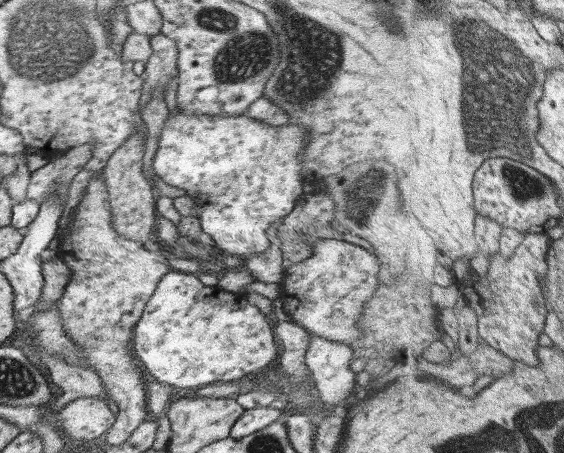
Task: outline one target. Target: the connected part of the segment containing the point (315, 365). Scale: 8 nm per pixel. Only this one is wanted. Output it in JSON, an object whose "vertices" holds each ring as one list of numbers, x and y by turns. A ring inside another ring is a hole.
{"vertices":[[310,331,306,332,308,332,308,338,310,338,310,345,308,345,304,361,311,372,315,393,318,395,319,406,343,413,345,411,344,405,346,405,350,393,355,393,358,389,356,373,350,370,350,365,355,359,352,347,344,345,344,343,330,341,330,339,324,339,324,337,314,335]]}

